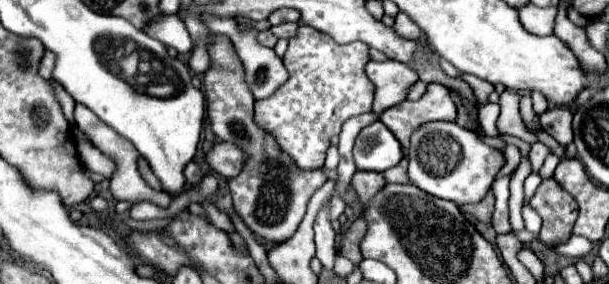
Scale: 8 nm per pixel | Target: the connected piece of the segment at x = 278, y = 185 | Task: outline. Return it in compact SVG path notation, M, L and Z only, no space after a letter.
M215 35L215 43L211 43L211 67L205 73L203 83L207 97L207 115L213 133L223 141L243 147L243 151L251 155L243 171L227 181L233 197L233 207L241 215L243 223L251 229L251 233L273 243L283 243L297 231L311 195L327 181L327 177L321 169L303 171L289 167L289 157L279 151L279 145L273 141L273 137L253 123L255 99L245 83L243 63L235 55L231 39L227 39L225 35Z

